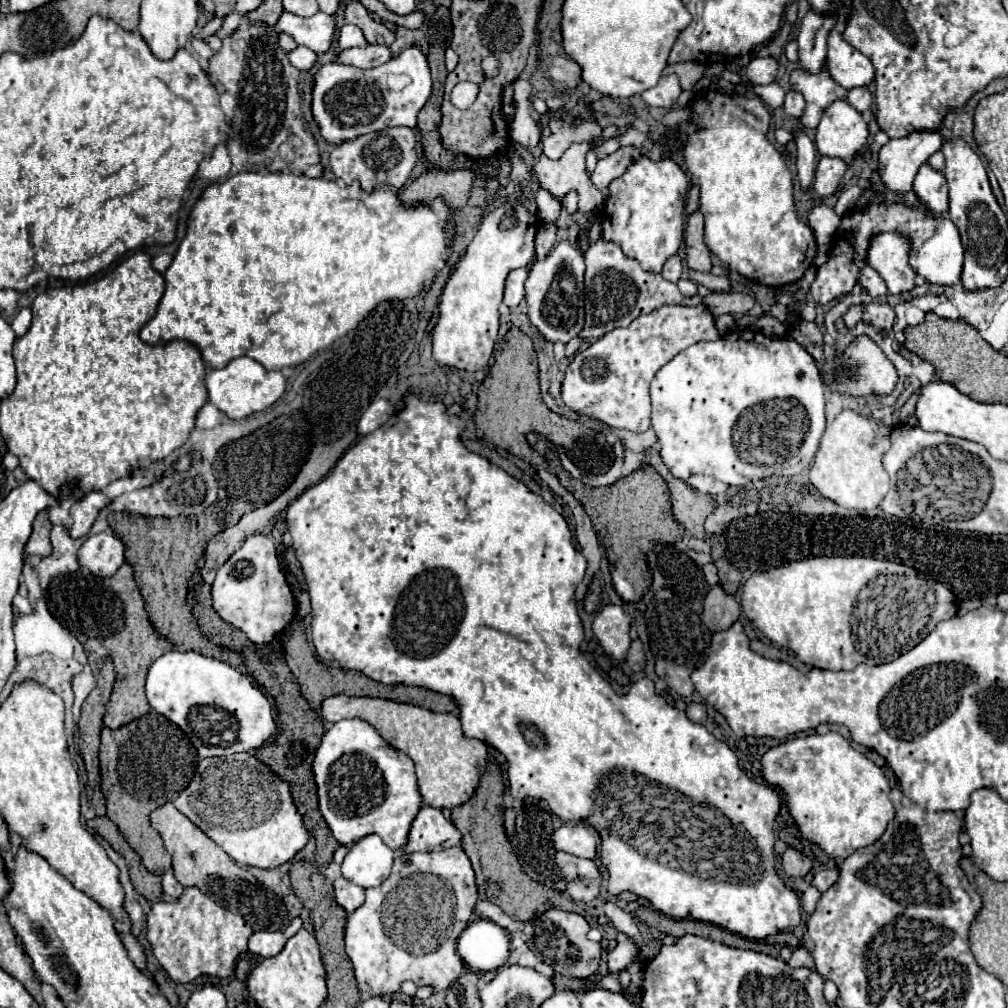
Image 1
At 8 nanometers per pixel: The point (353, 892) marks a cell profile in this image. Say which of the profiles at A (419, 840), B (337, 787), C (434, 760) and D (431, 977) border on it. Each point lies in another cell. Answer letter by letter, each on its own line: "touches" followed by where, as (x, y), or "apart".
A: apart
B: apart
C: apart
D: touches (360, 905)

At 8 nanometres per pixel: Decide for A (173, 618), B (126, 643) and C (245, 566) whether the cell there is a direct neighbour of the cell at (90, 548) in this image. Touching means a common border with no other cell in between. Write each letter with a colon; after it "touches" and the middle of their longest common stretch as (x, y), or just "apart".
A: touches (122, 544)
B: touches (101, 576)
C: apart

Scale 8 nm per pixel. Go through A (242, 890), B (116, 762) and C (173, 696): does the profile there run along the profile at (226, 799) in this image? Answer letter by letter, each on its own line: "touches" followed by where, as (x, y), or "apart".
A: touches (206, 835)
B: touches (188, 783)
C: touches (226, 755)

